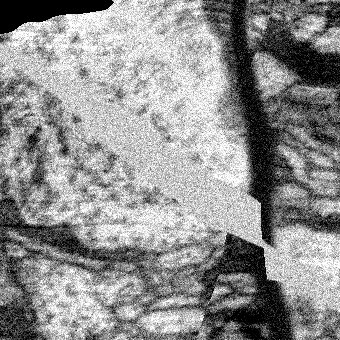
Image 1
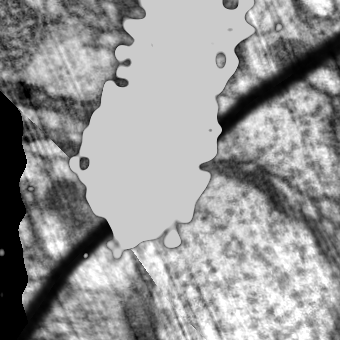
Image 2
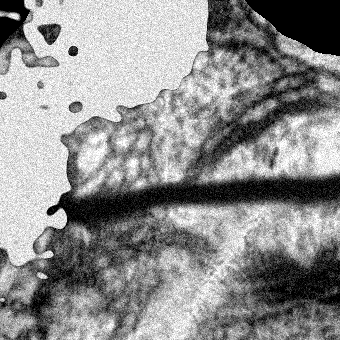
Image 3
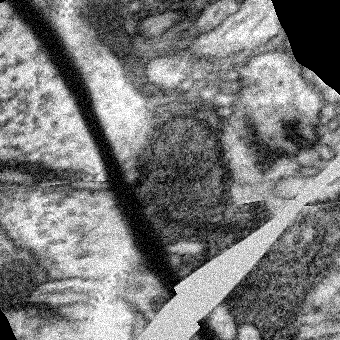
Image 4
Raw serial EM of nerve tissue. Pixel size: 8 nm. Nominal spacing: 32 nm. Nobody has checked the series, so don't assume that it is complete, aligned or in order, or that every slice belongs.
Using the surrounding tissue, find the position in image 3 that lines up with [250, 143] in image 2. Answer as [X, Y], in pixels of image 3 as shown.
[183, 134]

